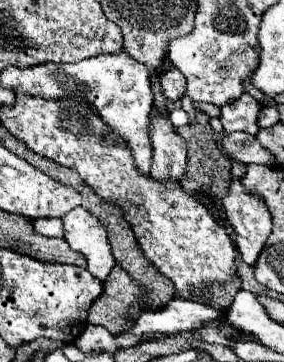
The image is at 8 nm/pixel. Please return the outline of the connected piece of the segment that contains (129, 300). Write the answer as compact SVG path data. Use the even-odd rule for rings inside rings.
M115 266L103 280L103 292L91 304L87 322L105 326L111 334L123 334L133 326L133 322L129 322L129 306L141 302L143 296L145 292L129 278L129 274Z

